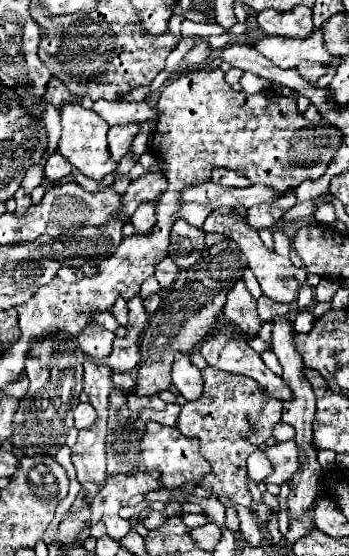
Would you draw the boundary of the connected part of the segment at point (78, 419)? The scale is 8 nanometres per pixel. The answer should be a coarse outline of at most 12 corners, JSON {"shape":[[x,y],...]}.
{"shape":[[92,404],[74,408],[74,426],[78,430],[96,422]]}

